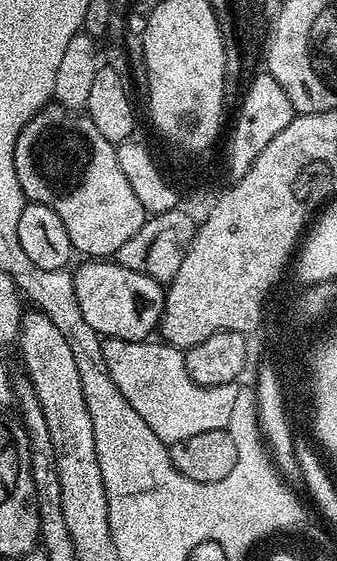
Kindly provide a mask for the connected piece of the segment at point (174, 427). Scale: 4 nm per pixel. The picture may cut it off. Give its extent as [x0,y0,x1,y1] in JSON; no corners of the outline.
[101,337,238,446]

